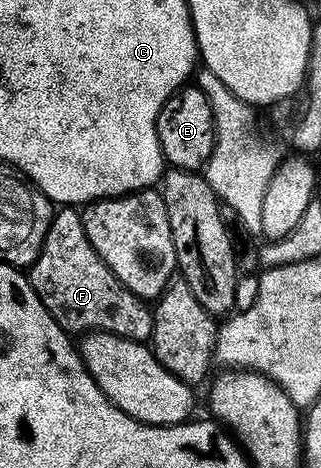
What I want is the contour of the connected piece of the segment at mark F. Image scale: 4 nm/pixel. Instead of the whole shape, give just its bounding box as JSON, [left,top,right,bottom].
[27,207,153,343]

